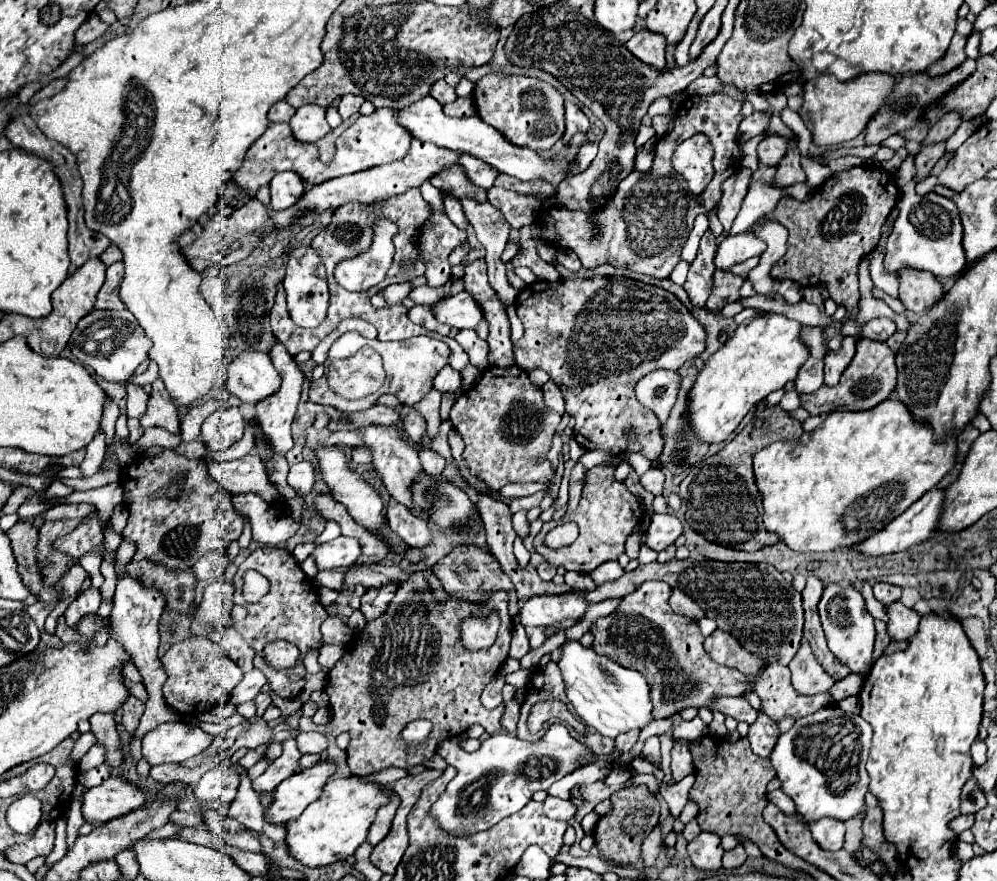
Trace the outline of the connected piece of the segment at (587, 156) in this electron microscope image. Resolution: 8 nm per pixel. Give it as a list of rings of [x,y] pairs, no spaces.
[[[587,142],[587,144],[583,144],[581,150],[579,150],[579,154],[577,154],[577,162],[575,162],[575,168],[573,168],[575,172],[571,172],[569,176],[579,174],[581,170],[585,170],[585,168],[593,162],[595,154],[597,154],[597,144],[595,144],[595,142]]]

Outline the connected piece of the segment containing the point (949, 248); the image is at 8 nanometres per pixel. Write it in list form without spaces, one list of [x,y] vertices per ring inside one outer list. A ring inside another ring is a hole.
[[[907,182],[899,190],[897,208],[899,208],[899,216],[895,220],[893,232],[887,238],[885,270],[897,272],[903,268],[915,268],[915,270],[927,270],[937,278],[961,274],[967,260],[961,246],[963,226],[955,202],[935,192],[927,196],[919,196],[913,188],[913,182]]]

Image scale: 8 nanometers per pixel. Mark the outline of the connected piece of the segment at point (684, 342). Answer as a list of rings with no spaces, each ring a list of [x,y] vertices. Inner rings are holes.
[[[561,278],[557,282],[529,284],[515,300],[517,314],[523,322],[525,334],[521,342],[513,344],[515,362],[523,370],[545,370],[551,380],[561,388],[567,402],[567,412],[575,418],[575,440],[585,450],[605,450],[619,454],[627,448],[629,440],[623,434],[625,426],[637,428],[637,440],[649,460],[655,460],[663,450],[663,438],[659,434],[657,416],[637,402],[633,388],[639,378],[657,368],[679,370],[685,360],[699,356],[705,350],[705,330],[691,316],[691,312],[667,290],[651,284],[643,284],[631,278]]]

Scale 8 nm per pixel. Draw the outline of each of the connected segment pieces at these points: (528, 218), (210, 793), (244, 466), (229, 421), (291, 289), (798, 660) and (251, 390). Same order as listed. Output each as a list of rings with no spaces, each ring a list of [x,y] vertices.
[[[491,186],[487,190],[487,200],[501,210],[511,228],[521,228],[531,224],[537,212],[541,210],[541,202],[535,196],[521,196],[497,186]]]
[[[219,762],[207,770],[195,784],[195,796],[207,806],[207,802],[221,800],[221,804],[231,804],[239,786],[239,766]]]
[[[255,452],[231,462],[213,462],[209,476],[219,482],[229,494],[255,492],[269,502],[279,498],[279,492],[269,484],[265,466]]]
[[[219,408],[201,426],[201,442],[211,452],[223,452],[241,440],[245,420],[239,408]]]
[[[299,246],[297,250],[291,250],[283,286],[285,286],[285,292],[287,292],[287,308],[289,308],[291,320],[297,326],[313,328],[313,326],[317,326],[325,320],[327,306],[329,306],[327,276],[325,276],[325,266],[323,266],[319,254],[311,246]]]
[[[807,642],[801,644],[797,656],[789,664],[789,670],[795,690],[803,696],[827,692],[835,684],[835,680],[823,670],[823,666],[815,662],[815,656],[811,652],[811,646],[807,646]]]
[[[243,352],[229,366],[229,394],[247,404],[257,404],[279,390],[281,378],[271,358],[263,352]]]

